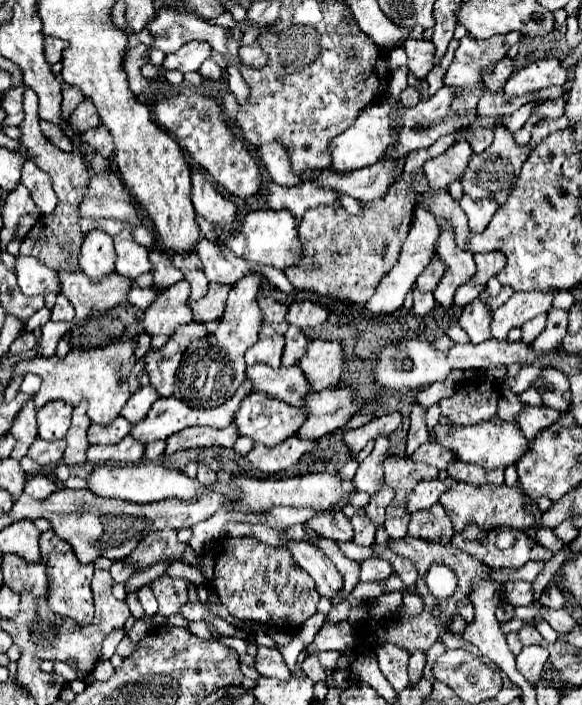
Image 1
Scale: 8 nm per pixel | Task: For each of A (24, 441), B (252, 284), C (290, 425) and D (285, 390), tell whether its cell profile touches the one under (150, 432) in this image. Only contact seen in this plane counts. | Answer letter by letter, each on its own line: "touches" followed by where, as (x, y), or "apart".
A: apart
B: touches (210, 407)
C: touches (240, 405)
D: touches (251, 383)

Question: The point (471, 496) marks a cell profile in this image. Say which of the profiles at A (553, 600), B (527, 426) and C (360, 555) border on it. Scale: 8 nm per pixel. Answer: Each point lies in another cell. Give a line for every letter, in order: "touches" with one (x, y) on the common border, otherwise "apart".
A: apart
B: apart
C: apart

